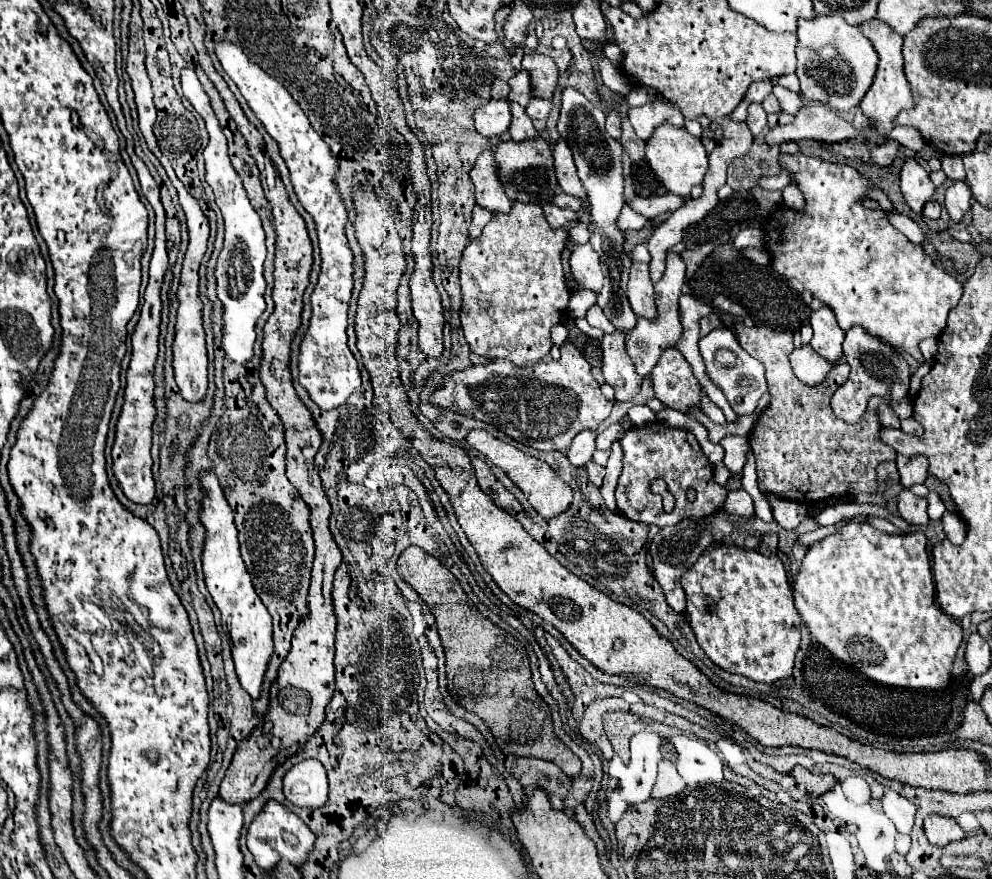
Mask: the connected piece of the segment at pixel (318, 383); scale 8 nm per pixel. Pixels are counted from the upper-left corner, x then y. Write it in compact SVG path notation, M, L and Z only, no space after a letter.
M222 39L216 43L216 57L222 69L240 89L250 109L262 121L264 129L278 143L280 155L290 171L290 181L294 185L298 201L312 215L316 223L320 255L322 255L322 271L318 277L318 285L310 297L312 303L310 325L300 343L298 383L308 391L310 399L322 411L330 411L344 405L350 393L354 393L360 387L358 363L346 345L348 301L352 295L352 251L344 235L344 225L348 221L346 207L332 181L338 165L336 159L330 155L330 149L324 143L324 139L312 131L310 121L300 111L298 103L294 103L292 95L282 87L282 83L278 83L256 63L252 63L240 45Z

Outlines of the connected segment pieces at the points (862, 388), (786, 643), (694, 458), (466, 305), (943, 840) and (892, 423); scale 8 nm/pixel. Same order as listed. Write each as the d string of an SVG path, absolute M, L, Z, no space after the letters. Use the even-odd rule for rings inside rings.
M856 325L856 327L850 327L846 333L844 355L846 355L848 365L852 367L850 377L842 387L838 387L838 391L832 397L832 411L840 419L846 419L846 423L856 423L862 417L862 413L866 411L868 399L874 395L892 397L892 401L906 397L910 369L908 369L908 363L904 361L900 351L882 343L878 337L870 335L864 327Z
M734 545L708 547L698 563L682 575L682 587L688 599L684 615L694 629L698 645L716 667L764 683L786 679L792 673L794 655L800 643L800 615L794 607L786 569L776 555L764 557L758 551L746 551Z
M662 421L632 427L620 441L624 457L622 457L622 473L616 485L616 503L618 509L632 521L666 527L678 525L686 517L706 517L718 509L722 509L728 491L714 483L712 479L712 465L704 457L696 437L684 429L672 429ZM662 477L668 485L668 491L676 497L676 505L672 513L662 509L662 497L650 491L650 481ZM694 489L696 499L688 501L686 491Z
M514 201L510 213L494 215L492 221L482 229L482 235L472 239L460 259L460 287L462 307L460 321L470 349L486 359L504 357L516 365L532 365L550 353L550 329L558 325L566 315L566 305L572 291L564 283L562 271L562 249L566 247L570 229L582 221L584 207L576 211L576 219L566 227L550 227L544 219L540 205Z
M928 815L924 819L924 833L932 845L948 845L966 837L956 819L942 815Z
M882 403L882 405L878 405L878 409L876 409L876 415L878 415L878 421L884 425L884 427L900 427L900 419L896 417L896 413L894 413L894 409L888 405L888 403Z

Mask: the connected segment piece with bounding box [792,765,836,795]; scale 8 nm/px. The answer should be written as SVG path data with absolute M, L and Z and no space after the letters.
M796 765L796 767L792 769L792 777L796 779L796 783L798 783L802 789L806 789L806 791L812 793L812 795L824 795L824 793L830 791L832 785L836 783L836 779L834 779L832 775L814 775L814 773L806 771L806 769L800 767L800 765Z

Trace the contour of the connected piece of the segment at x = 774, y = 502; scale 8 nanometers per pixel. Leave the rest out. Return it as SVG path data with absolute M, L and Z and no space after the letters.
M768 495L768 503L774 511L776 523L780 527L786 527L788 531L796 531L796 527L804 519L804 505L798 501L776 497L776 495Z

